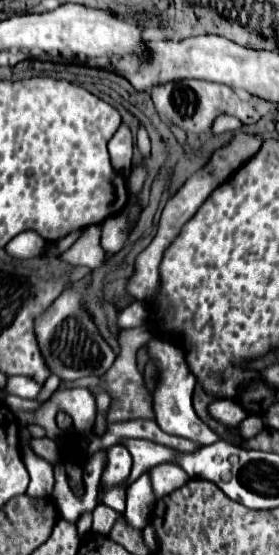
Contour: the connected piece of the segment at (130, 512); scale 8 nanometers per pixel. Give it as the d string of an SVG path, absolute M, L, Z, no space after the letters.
M145 471L129 489L127 489L127 509L125 519L131 527L143 529L147 525L149 511L153 507L153 491L151 491L151 479Z

